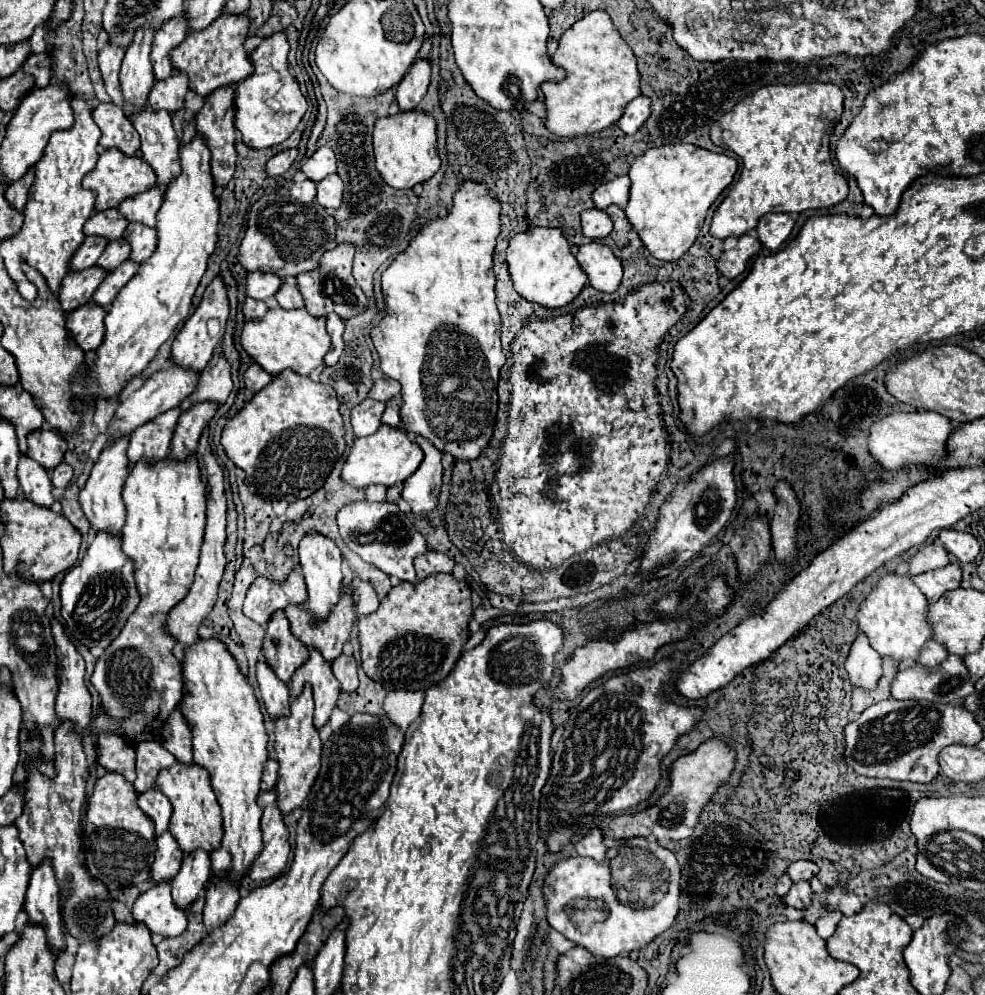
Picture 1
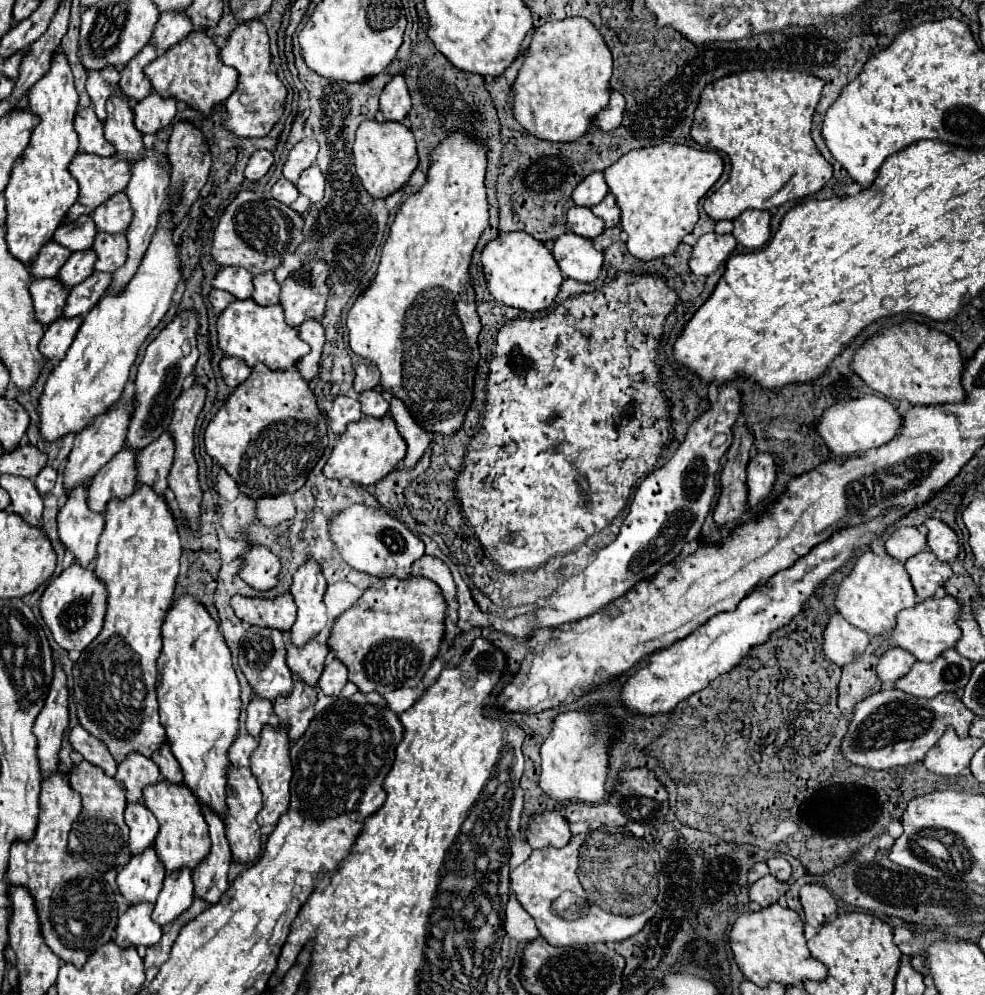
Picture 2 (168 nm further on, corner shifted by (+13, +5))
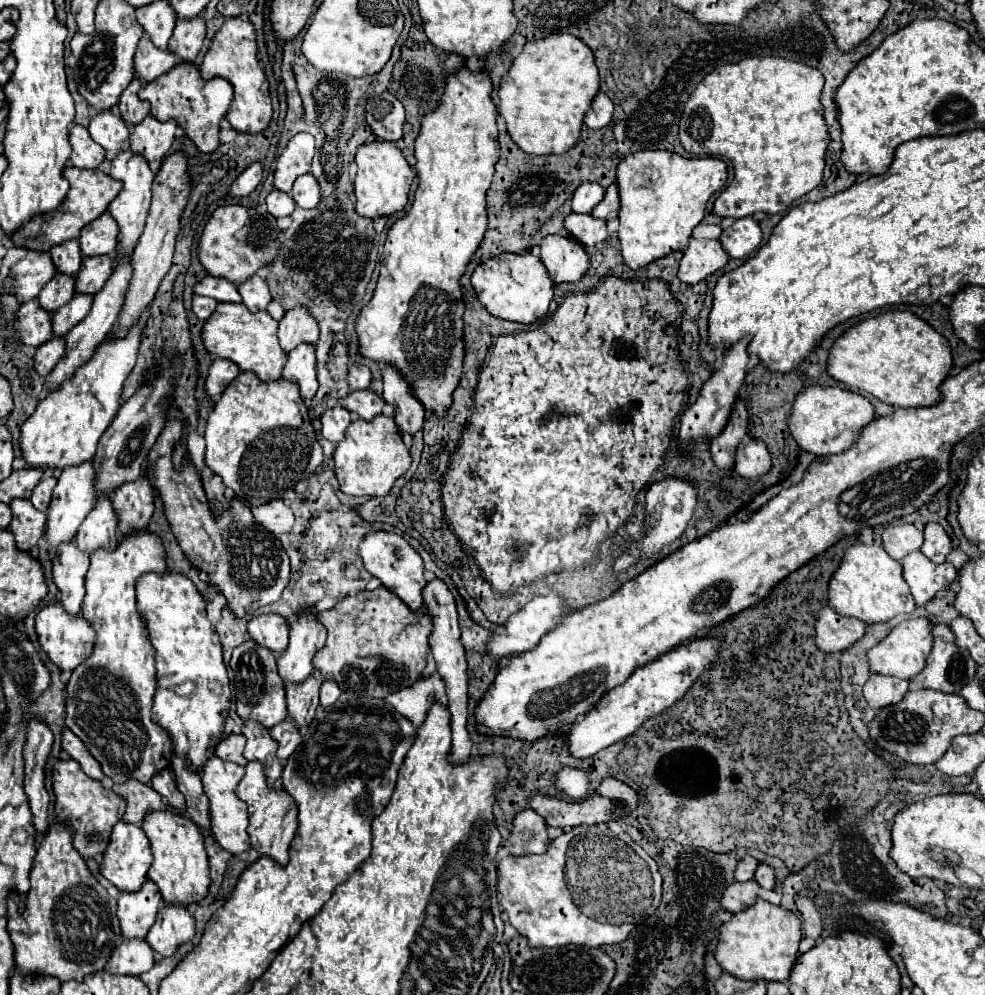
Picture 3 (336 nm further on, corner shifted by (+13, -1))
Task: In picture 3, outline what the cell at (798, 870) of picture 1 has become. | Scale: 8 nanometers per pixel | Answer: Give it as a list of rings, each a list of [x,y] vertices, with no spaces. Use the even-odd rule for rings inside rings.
[[[762,863],[762,865],[756,869],[754,879],[756,879],[758,883],[762,883],[764,889],[774,889],[774,885],[776,885],[776,871],[774,871],[774,867]]]

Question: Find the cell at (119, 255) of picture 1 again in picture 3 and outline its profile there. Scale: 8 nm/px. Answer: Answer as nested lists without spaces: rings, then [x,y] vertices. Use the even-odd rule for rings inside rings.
[[[54,275],[38,295],[42,309],[54,313],[64,307],[74,297],[74,277],[72,275]]]

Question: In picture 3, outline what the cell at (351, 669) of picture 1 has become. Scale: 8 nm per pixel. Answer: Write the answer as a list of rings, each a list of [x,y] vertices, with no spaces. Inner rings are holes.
[[[330,679],[324,681],[322,687],[320,687],[320,705],[322,705],[322,707],[328,707],[328,705],[336,703],[338,697],[340,697],[340,687],[338,687],[338,683],[332,683]]]

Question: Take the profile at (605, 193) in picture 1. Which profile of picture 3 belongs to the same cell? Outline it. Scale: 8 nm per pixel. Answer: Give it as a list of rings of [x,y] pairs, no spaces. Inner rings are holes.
[[[582,183],[572,197],[574,213],[590,213],[604,197],[604,187],[598,183]]]

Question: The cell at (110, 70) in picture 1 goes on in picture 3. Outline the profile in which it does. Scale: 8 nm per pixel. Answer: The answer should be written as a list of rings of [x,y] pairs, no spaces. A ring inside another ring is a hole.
[[[112,107],[110,111],[98,111],[94,113],[88,131],[96,143],[100,143],[106,149],[106,159],[114,159],[114,155],[128,147],[130,129],[126,121],[118,115],[118,109]]]

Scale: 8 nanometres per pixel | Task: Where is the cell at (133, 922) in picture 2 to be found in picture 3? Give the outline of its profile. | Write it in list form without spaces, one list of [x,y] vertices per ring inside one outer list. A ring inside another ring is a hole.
[[[124,939],[112,951],[106,969],[114,975],[142,975],[154,965],[154,951],[146,947],[146,939]]]

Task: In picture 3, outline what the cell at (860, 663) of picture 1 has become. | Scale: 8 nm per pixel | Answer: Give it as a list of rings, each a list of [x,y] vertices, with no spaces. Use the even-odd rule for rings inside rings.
[[[824,607],[816,619],[816,645],[824,653],[842,653],[860,641],[866,625],[858,619],[840,617],[832,607]]]

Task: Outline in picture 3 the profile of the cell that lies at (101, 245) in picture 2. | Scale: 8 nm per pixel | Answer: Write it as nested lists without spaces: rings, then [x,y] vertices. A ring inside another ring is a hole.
[[[98,255],[94,259],[84,259],[76,275],[76,291],[98,293],[112,275],[114,263],[110,263],[110,259],[112,259],[110,255]]]

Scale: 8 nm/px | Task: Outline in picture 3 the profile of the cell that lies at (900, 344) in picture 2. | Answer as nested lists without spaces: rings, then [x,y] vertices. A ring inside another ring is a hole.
[[[886,311],[848,329],[832,347],[828,373],[850,389],[866,391],[892,407],[940,403],[940,385],[952,369],[948,339],[910,311]]]

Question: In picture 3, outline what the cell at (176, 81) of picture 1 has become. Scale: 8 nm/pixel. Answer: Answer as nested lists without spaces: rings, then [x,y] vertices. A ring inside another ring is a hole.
[[[148,115],[142,123],[134,125],[134,131],[130,135],[130,149],[134,153],[144,153],[148,161],[162,159],[174,141],[174,133],[174,121],[158,123],[152,115]]]

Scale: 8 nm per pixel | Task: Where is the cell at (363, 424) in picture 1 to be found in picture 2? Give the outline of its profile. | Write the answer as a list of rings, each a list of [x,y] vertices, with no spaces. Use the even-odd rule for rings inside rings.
[[[346,395],[336,397],[330,405],[330,409],[326,411],[326,417],[328,417],[328,425],[334,433],[338,433],[338,435],[344,433],[348,423],[358,421],[362,417],[358,399],[352,399],[352,397],[346,397]]]

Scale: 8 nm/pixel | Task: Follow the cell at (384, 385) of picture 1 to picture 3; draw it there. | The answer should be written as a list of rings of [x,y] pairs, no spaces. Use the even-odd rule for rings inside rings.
[[[352,365],[348,369],[348,385],[350,391],[360,391],[360,389],[368,389],[372,381],[370,369],[366,365]]]

